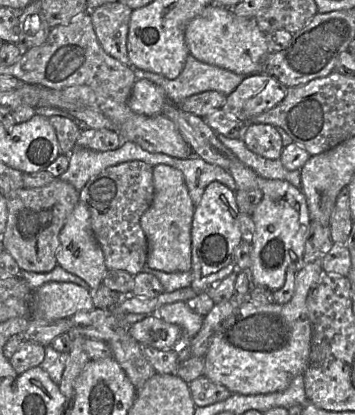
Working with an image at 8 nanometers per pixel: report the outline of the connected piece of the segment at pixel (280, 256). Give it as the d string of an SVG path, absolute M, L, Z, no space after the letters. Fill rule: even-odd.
M242 162L232 164L228 170L242 190L259 189L263 193L261 202L250 215L255 224L255 233L251 244L249 270L255 286L276 291L284 285L285 274L289 266L298 264L304 255L305 242L311 227L307 200L301 189L285 180L266 179L258 176Z

